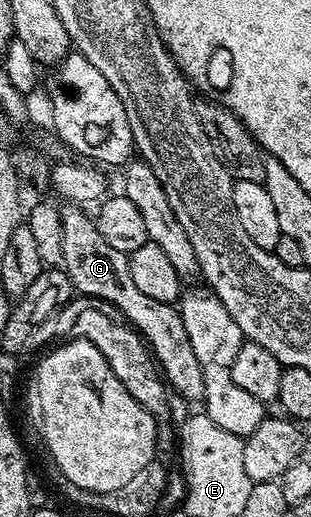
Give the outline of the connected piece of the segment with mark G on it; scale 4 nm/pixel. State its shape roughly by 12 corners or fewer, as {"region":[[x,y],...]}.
{"region":[[82,206],[59,211],[62,269],[121,308],[168,387],[203,402],[205,376],[172,303],[133,284],[126,254]]}

